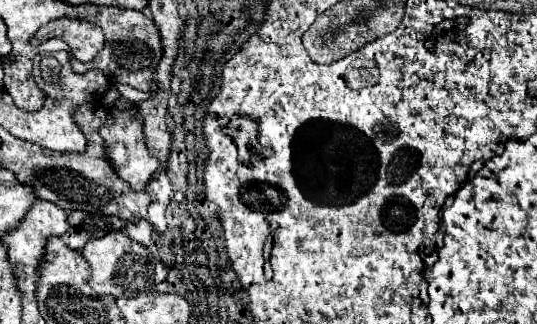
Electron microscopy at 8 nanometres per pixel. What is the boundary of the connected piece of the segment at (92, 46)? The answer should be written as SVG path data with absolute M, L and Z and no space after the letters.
M54 20L54 22L48 22L46 26L42 26L32 44L40 44L40 42L46 42L50 38L60 38L64 40L72 54L80 60L80 62L90 62L104 46L104 34L98 26L94 26L92 22L86 22L86 20Z

